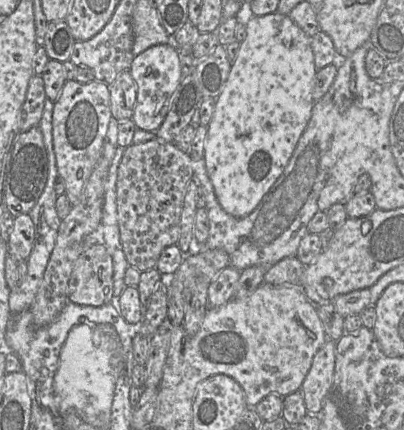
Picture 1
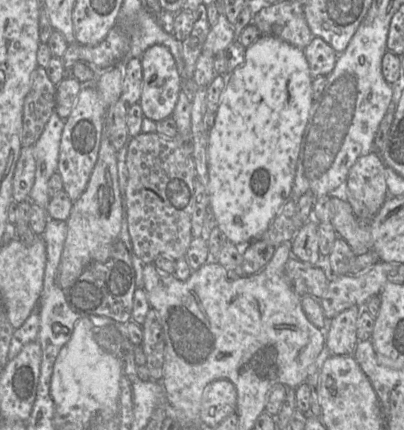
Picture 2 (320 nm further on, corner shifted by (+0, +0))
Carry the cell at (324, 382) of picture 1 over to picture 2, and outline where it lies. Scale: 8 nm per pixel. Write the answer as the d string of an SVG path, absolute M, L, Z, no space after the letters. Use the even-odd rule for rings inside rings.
M352 306L331 319L325 339L328 355L353 355L356 344L359 341L357 338L357 318L361 308L365 307Z

